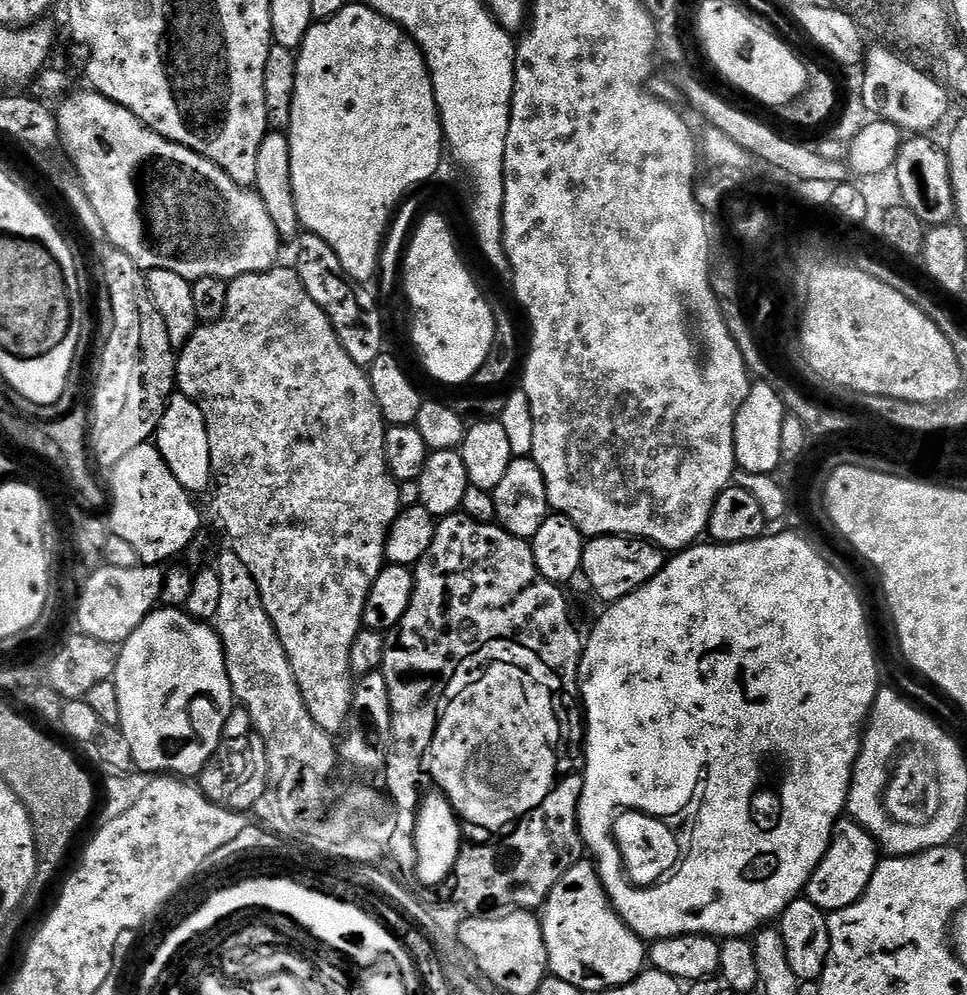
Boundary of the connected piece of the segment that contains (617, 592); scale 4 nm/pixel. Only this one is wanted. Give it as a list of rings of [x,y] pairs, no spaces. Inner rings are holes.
[[[598,536],[584,545],[582,576],[588,579],[597,601],[603,602],[607,596],[621,600],[653,580],[664,569],[665,563],[664,549],[648,540],[637,540],[634,536]]]

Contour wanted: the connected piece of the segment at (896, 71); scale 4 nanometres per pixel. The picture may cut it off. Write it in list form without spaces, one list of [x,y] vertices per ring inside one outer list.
[[[869,47],[862,63],[862,94],[873,117],[888,120],[908,134],[928,134],[948,112],[946,88],[919,70],[914,70],[903,55],[888,48]]]

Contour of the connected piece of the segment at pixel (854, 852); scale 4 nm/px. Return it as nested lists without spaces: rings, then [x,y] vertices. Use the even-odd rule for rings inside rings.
[[[841,818],[834,826],[830,846],[822,862],[818,862],[818,870],[814,870],[810,882],[804,887],[803,895],[826,914],[846,910],[846,906],[854,906],[854,902],[866,894],[866,886],[870,886],[870,878],[874,878],[874,870],[881,859],[881,849],[872,833],[857,820]]]

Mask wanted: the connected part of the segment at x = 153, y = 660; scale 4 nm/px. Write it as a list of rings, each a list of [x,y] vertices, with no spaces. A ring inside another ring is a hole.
[[[157,607],[145,618],[142,626],[138,626],[138,630],[134,630],[134,634],[119,645],[114,679],[120,711],[118,726],[126,734],[126,742],[130,742],[130,754],[134,754],[136,768],[141,773],[171,774],[177,778],[199,777],[206,762],[221,747],[222,730],[234,707],[230,678],[226,674],[224,647],[215,627],[211,623],[195,620],[183,607]],[[207,700],[208,709],[204,716],[208,720],[201,722],[200,728],[204,732],[199,732],[192,716],[200,712],[196,704],[204,704]]]

